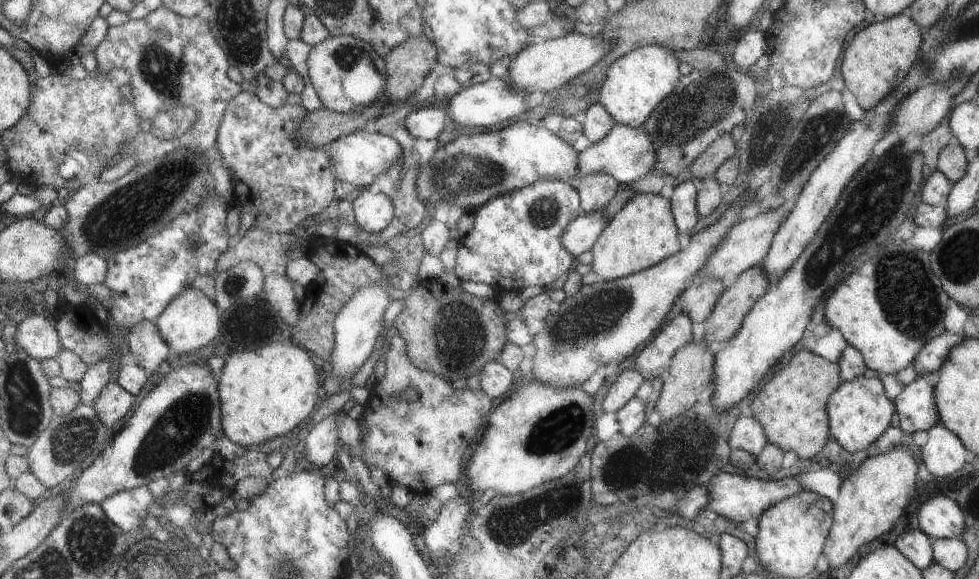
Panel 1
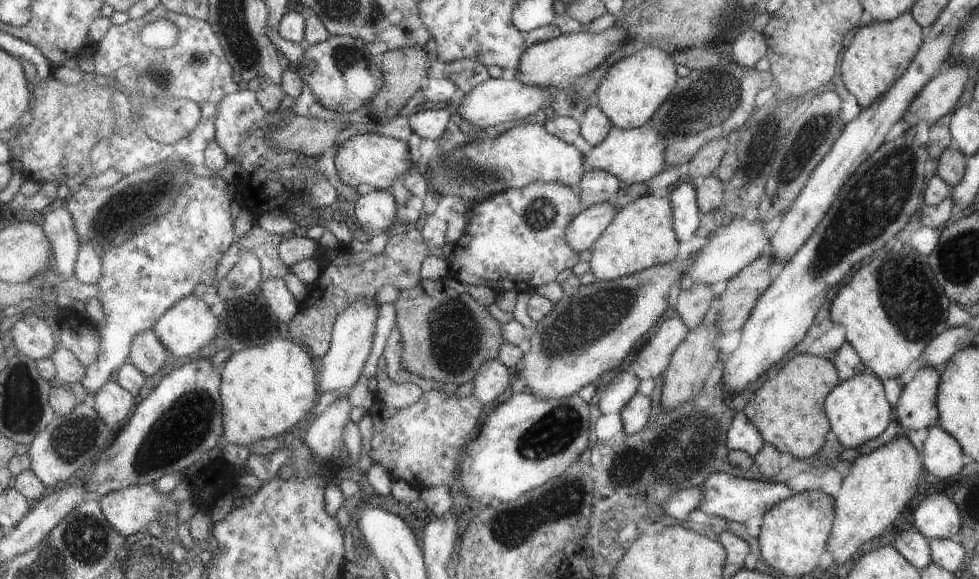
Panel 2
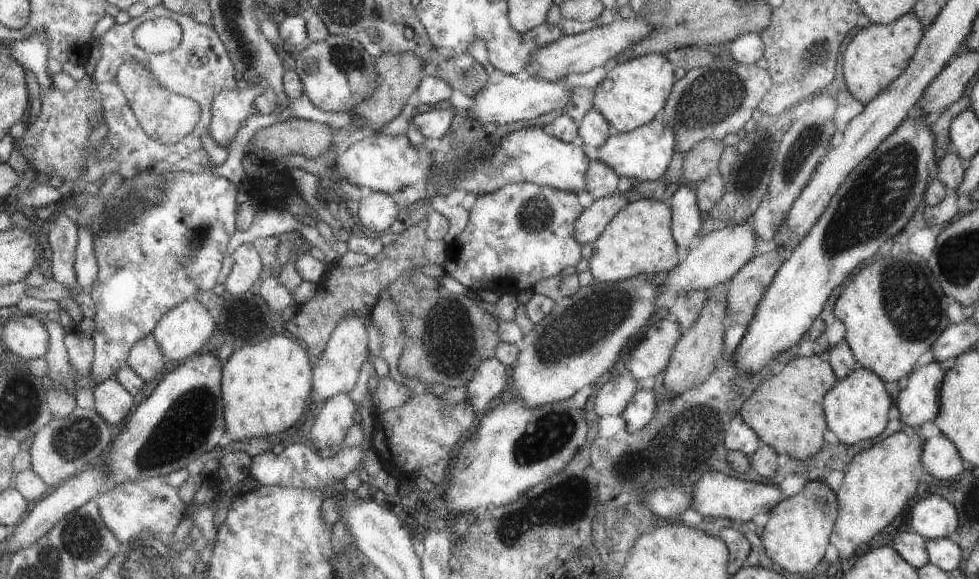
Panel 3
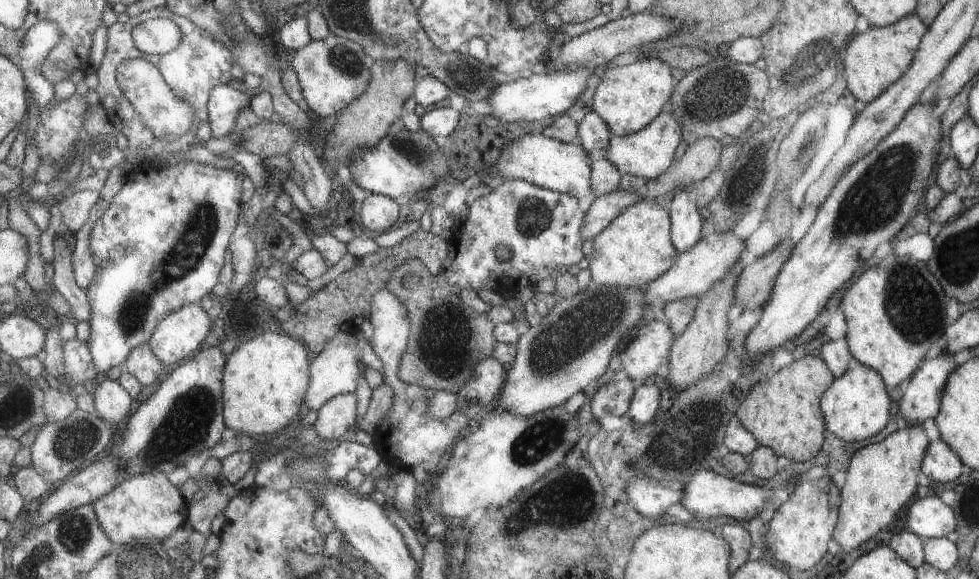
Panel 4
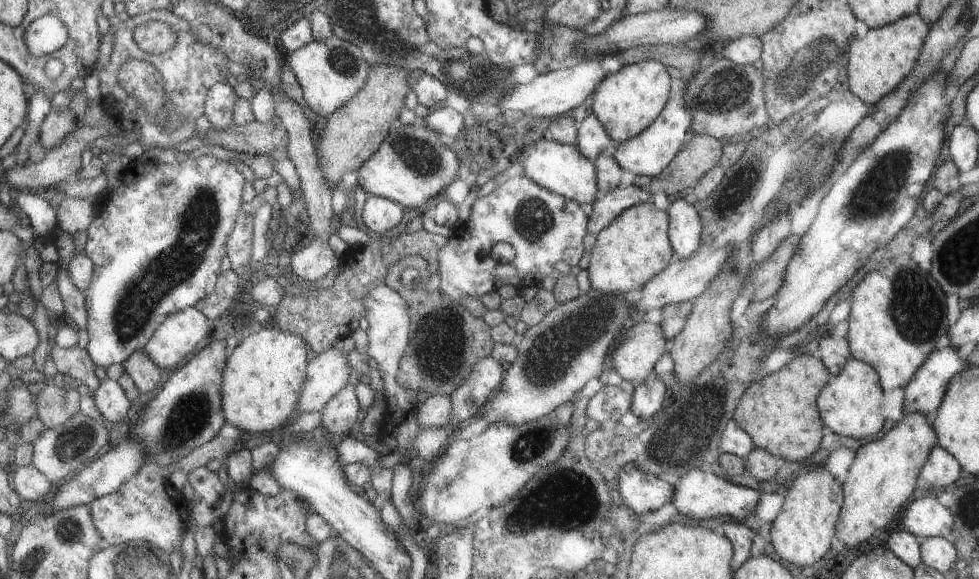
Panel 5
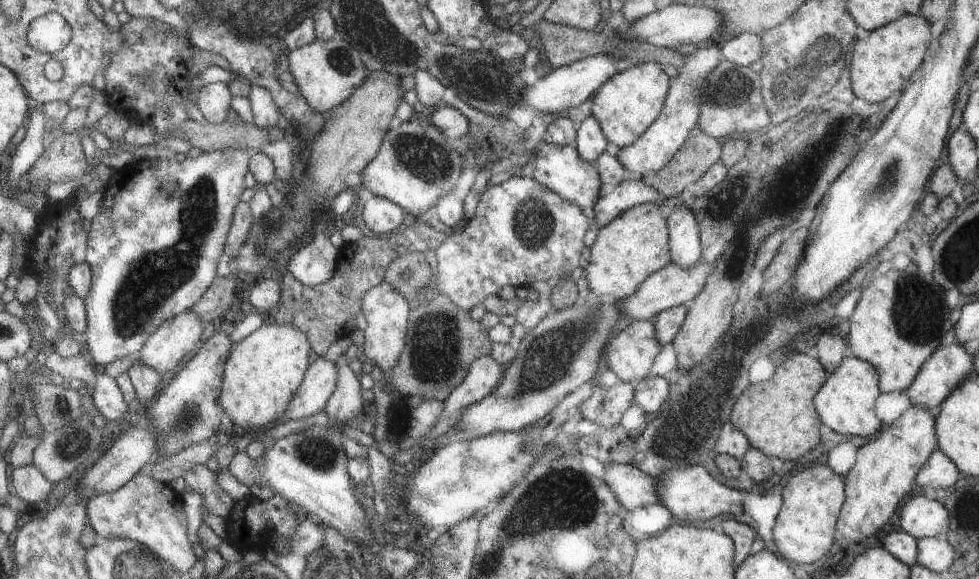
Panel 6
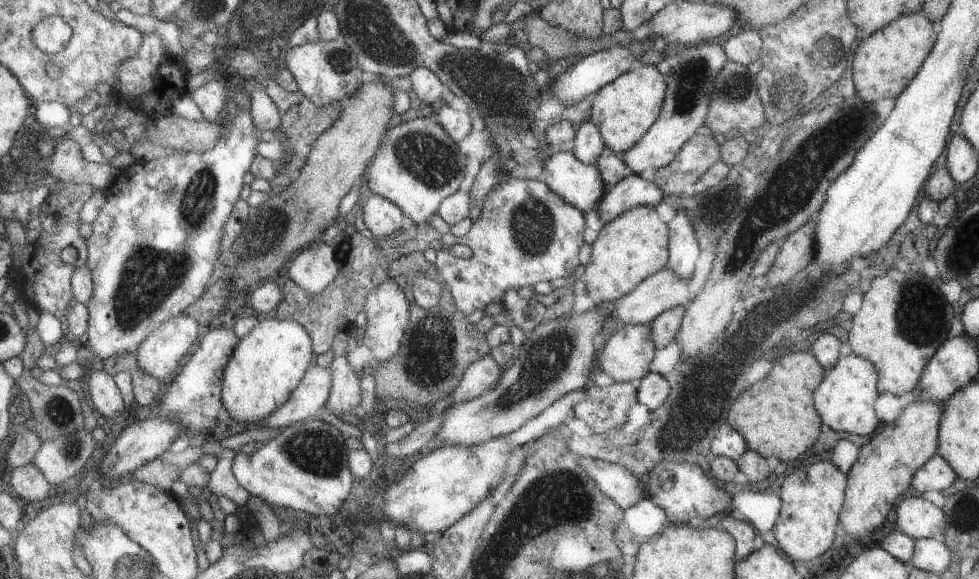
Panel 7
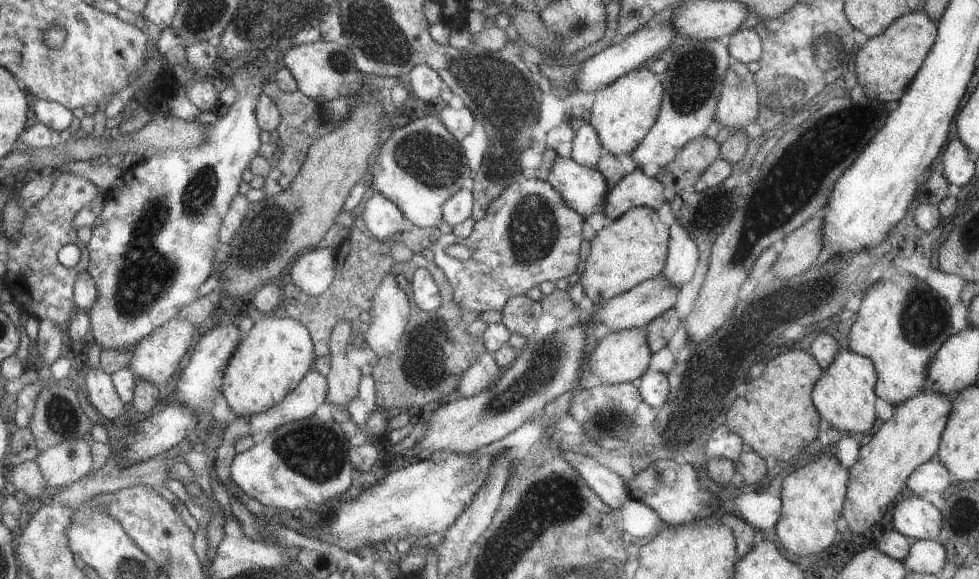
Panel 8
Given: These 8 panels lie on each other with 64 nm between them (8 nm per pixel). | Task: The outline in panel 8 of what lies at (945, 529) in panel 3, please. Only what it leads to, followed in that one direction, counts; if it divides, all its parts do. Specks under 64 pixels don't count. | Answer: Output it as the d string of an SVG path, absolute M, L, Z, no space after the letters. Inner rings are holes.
M915 495L897 502L892 513L892 530L913 540L934 539L942 523L940 511Z

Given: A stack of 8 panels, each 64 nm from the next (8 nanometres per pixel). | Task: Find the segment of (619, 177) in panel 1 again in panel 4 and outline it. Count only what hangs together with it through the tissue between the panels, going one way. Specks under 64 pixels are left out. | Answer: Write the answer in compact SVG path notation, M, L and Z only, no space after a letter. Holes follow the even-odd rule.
M667 102L662 111L649 124L640 128L637 132L620 137L611 136L604 148L604 158L621 174L627 173L641 176L641 178L654 179L662 172L665 172L673 162L675 148L677 148L679 140L681 140L680 123L668 109Z

